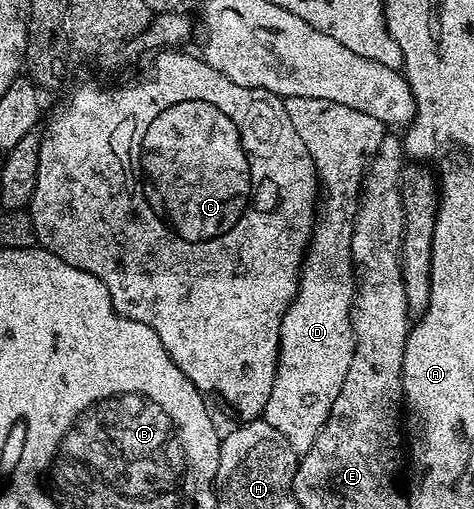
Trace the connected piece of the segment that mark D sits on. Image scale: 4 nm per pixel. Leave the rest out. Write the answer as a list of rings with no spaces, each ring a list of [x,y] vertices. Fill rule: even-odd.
[[[288,97],[284,103],[288,118],[292,118],[292,126],[296,126],[296,134],[300,134],[300,138],[304,138],[304,146],[308,146],[319,181],[324,183],[320,192],[320,215],[302,262],[298,292],[280,326],[278,369],[272,382],[272,394],[268,394],[264,418],[280,430],[280,434],[284,434],[294,449],[303,453],[316,442],[322,423],[332,410],[332,402],[336,402],[336,394],[340,394],[348,366],[352,366],[356,269],[350,243],[354,215],[358,213],[363,197],[362,182],[370,162],[388,132],[371,115],[336,102]],[[326,180],[335,180],[338,184],[326,183]]]

